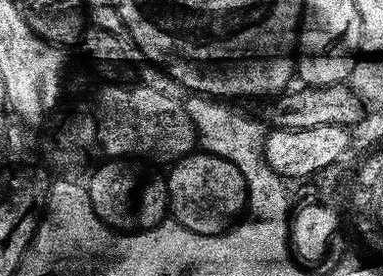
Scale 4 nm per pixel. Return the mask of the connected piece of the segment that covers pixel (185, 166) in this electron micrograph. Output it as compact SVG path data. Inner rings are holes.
M198 151L183 156L175 165L178 166L168 176L168 205L173 220L183 229L213 235L223 232L241 209L243 212L248 194L242 172L233 163L208 152Z

